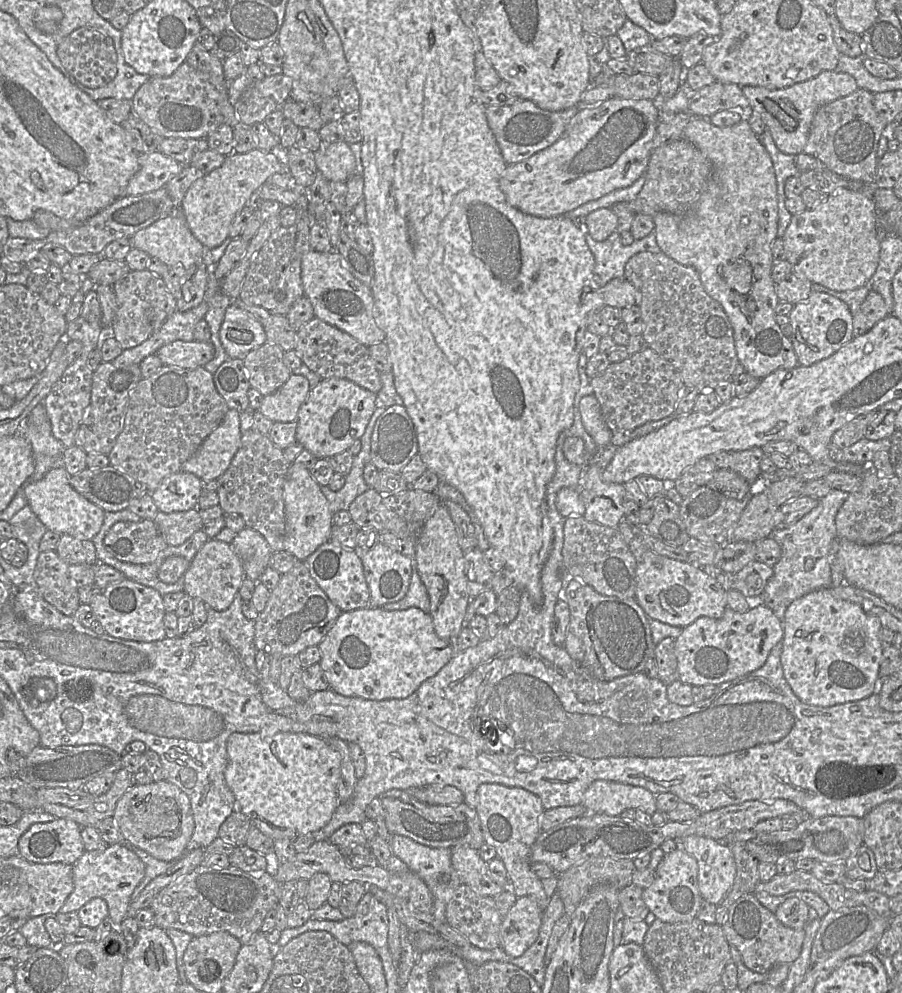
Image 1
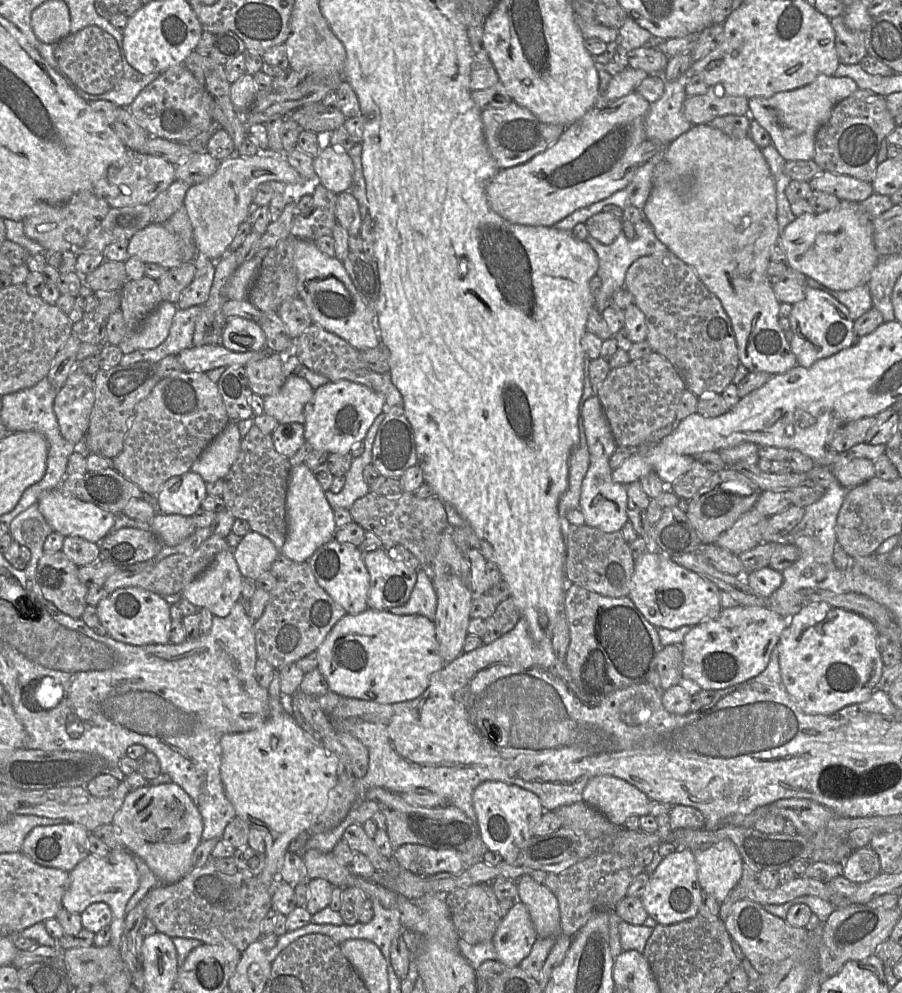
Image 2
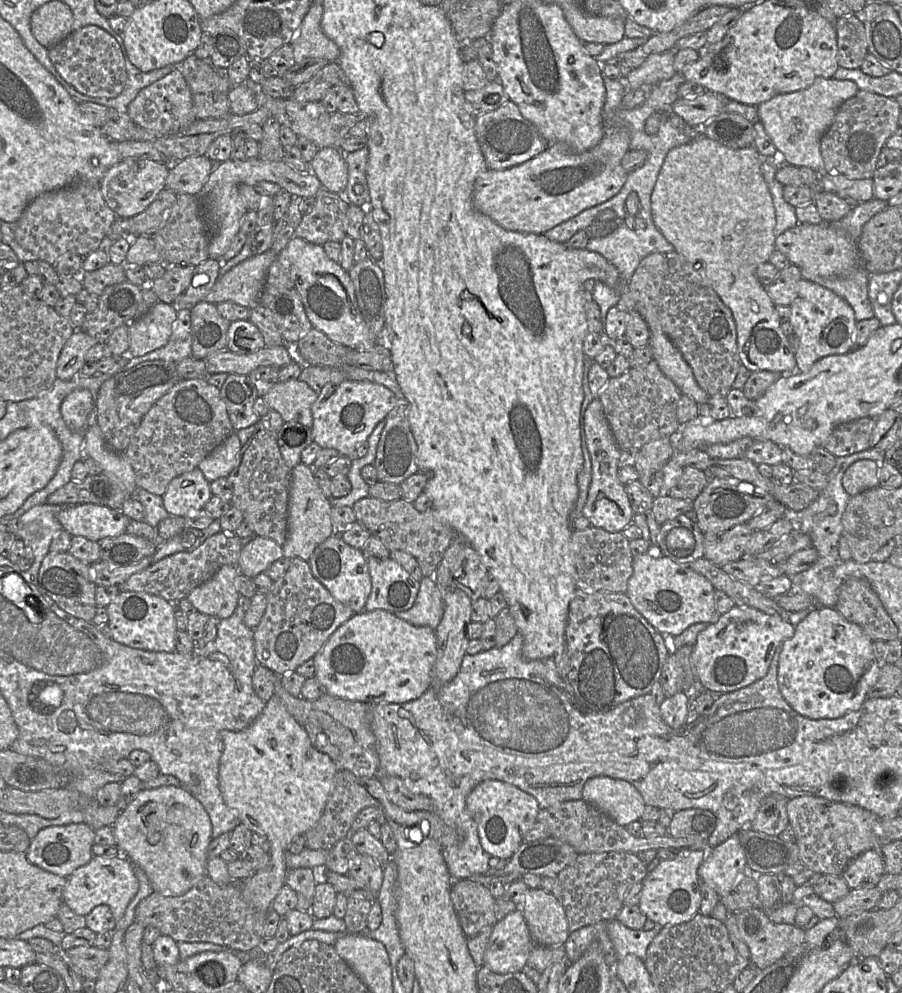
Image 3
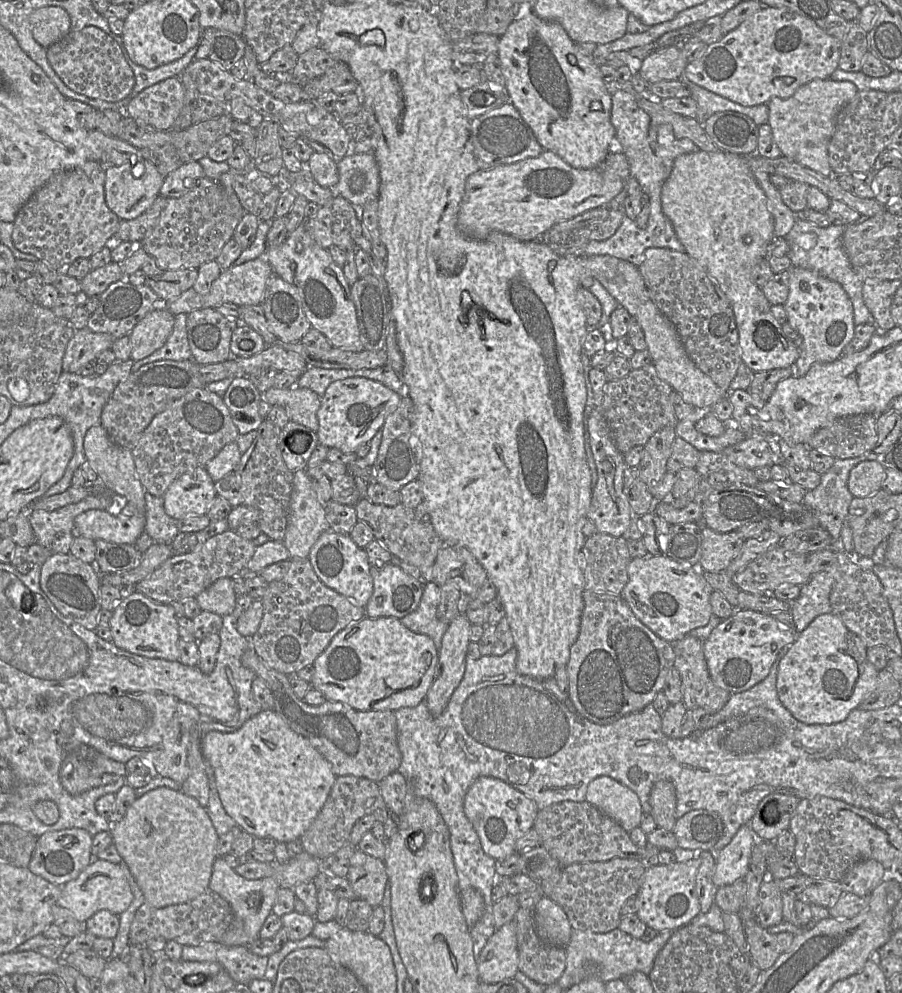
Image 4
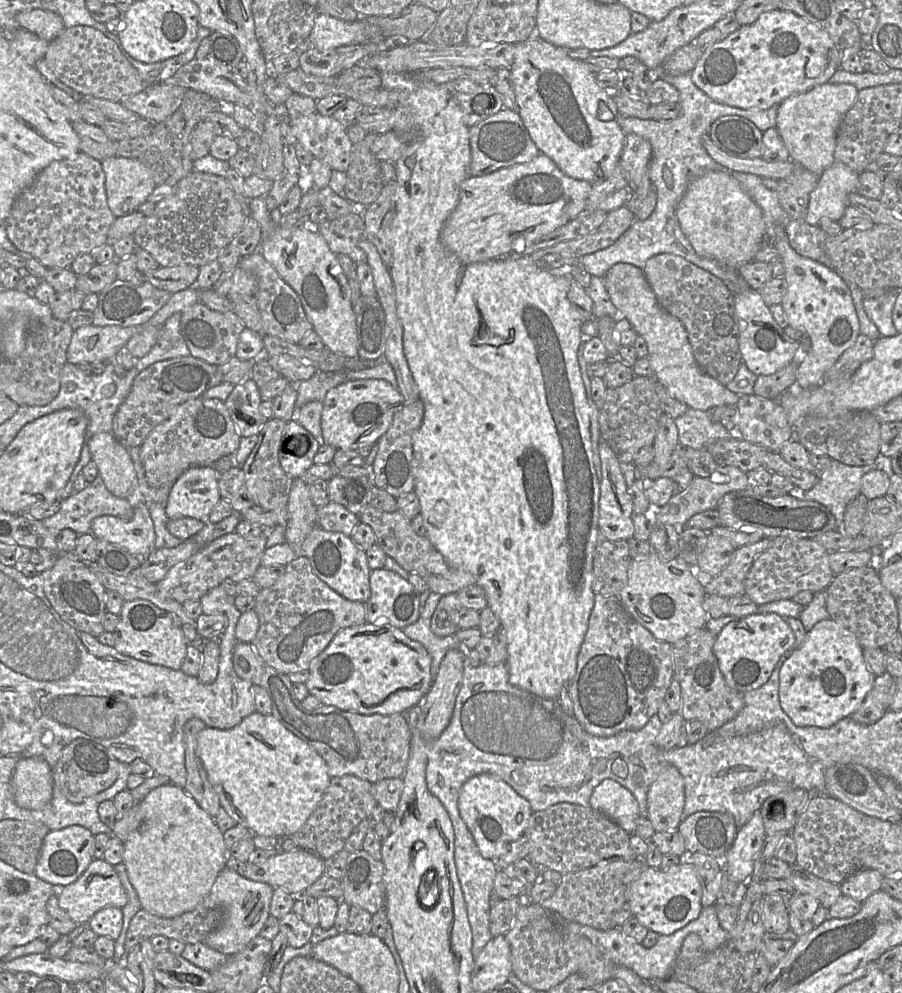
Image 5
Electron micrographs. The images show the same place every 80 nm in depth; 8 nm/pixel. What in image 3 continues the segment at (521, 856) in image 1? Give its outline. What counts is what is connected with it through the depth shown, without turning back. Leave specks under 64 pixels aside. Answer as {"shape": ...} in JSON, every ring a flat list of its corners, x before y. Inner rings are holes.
{"shape":[[489,779,477,784,466,799,466,806,476,822,480,843,491,856,509,860,523,842,523,837,540,811,537,800,520,788,501,780],[529,888,521,908,533,943,546,947,564,947,569,936,563,906,552,893]]}

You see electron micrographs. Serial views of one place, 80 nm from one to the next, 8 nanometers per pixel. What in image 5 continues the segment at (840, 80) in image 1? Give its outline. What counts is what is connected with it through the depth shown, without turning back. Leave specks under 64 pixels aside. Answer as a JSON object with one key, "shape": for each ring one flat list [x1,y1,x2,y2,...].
{"shape":[[827,82,790,96,778,105,775,128,788,149,790,160,819,176,834,163,837,132,844,115,854,105,858,91,851,84]]}

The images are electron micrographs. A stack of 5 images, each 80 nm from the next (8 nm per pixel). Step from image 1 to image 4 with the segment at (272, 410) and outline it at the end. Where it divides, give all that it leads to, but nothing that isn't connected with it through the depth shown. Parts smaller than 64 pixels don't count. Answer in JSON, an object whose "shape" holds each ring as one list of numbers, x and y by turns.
{"shape":[[293,385,287,389,271,387,262,394,262,399,272,406,282,406,289,420,317,432,317,412,321,405,321,397,312,390]]}

